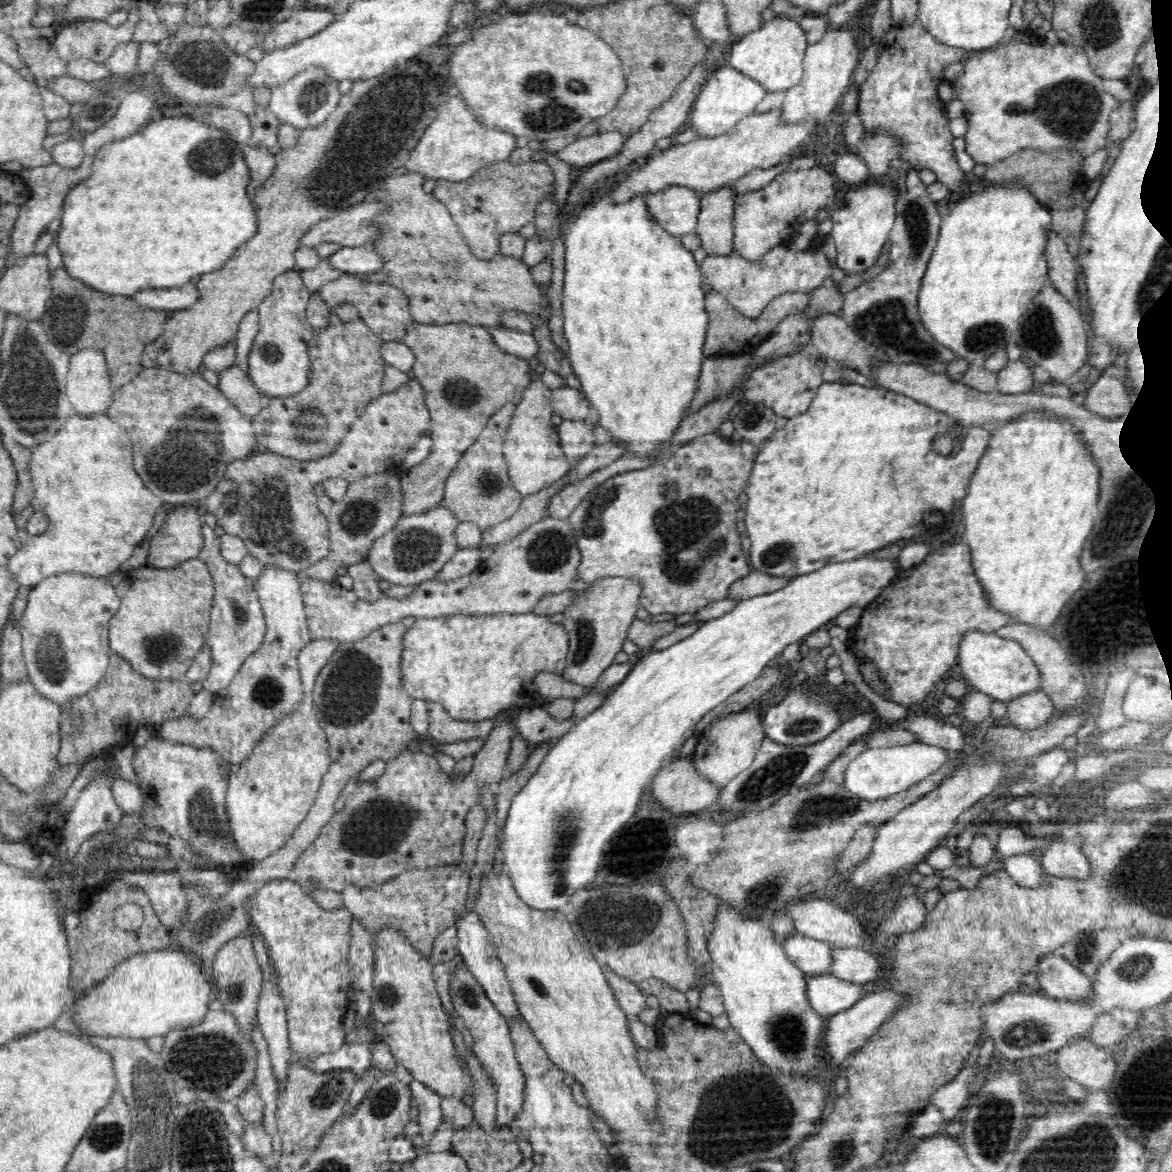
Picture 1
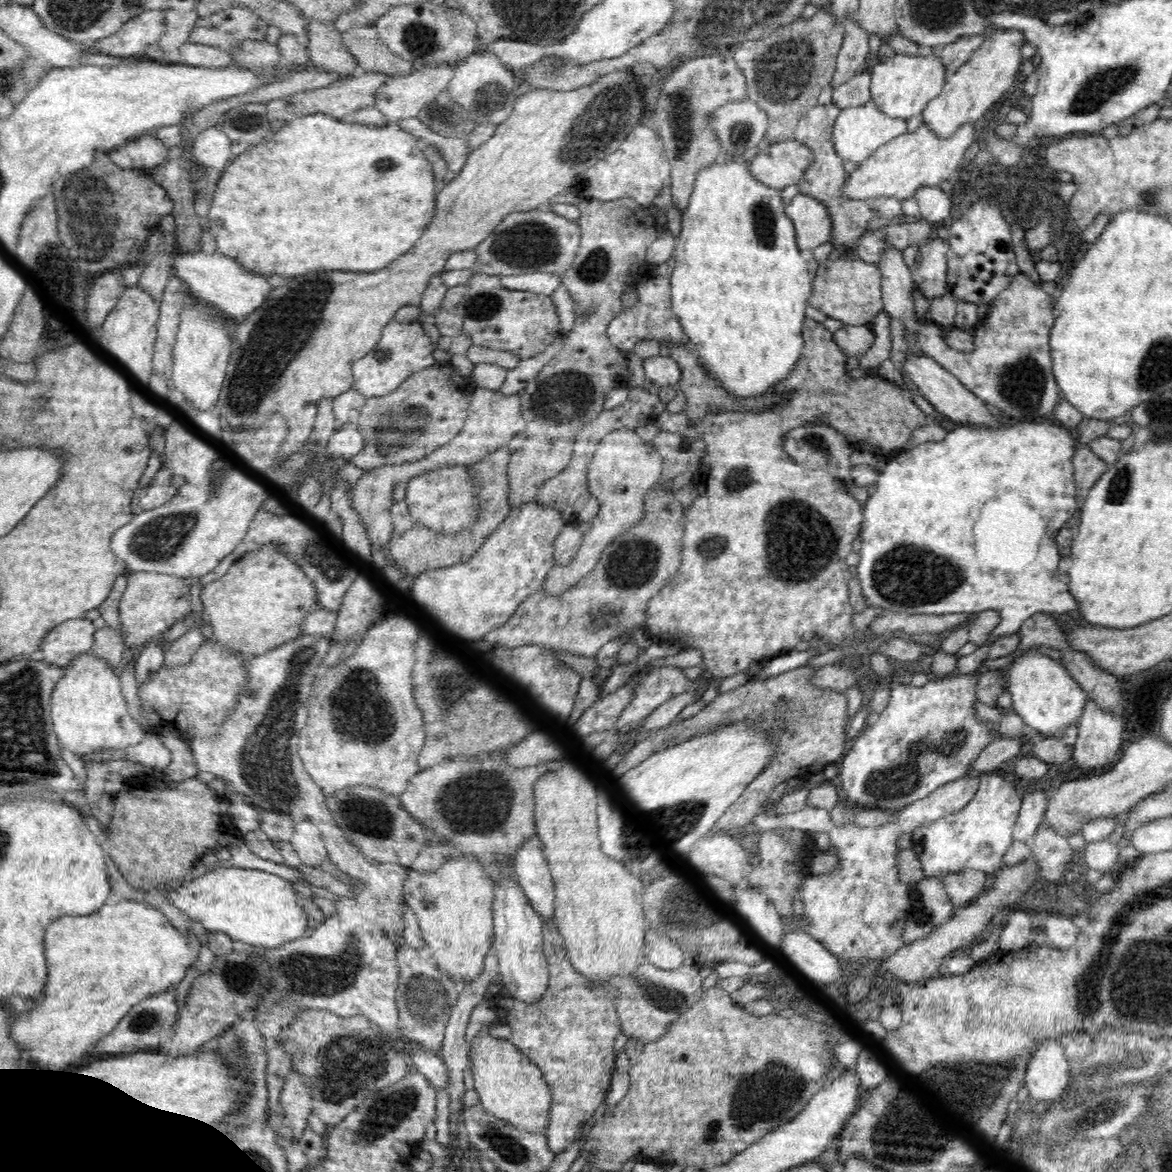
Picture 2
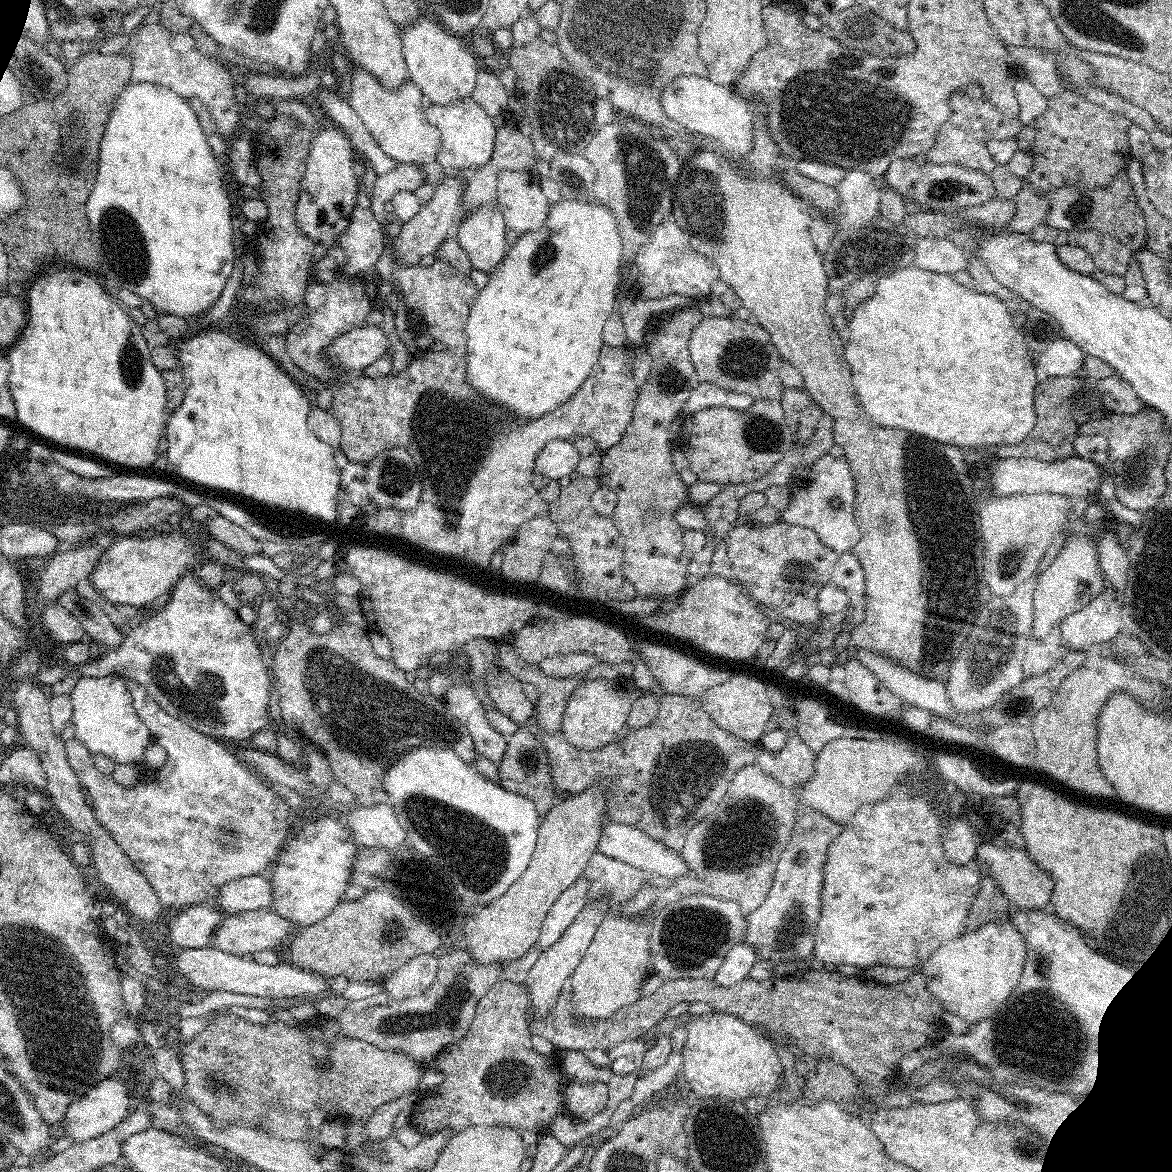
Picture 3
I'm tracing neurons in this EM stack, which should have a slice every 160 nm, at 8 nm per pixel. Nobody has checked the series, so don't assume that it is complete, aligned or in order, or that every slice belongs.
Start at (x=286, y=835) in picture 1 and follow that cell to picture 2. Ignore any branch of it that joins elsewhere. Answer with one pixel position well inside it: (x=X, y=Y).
(x=364, y=730)

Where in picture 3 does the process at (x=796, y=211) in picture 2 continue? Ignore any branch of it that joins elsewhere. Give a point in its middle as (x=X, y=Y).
(x=484, y=237)

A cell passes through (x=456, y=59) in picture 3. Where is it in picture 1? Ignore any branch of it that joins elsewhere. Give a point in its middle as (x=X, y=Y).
(x=773, y=57)

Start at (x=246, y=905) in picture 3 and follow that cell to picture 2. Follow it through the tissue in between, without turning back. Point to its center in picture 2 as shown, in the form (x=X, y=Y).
(x=803, y=953)

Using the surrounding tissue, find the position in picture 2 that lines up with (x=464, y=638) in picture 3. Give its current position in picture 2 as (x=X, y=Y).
(x=695, y=638)

